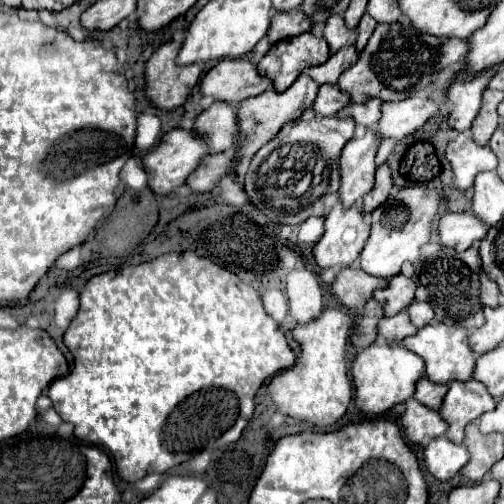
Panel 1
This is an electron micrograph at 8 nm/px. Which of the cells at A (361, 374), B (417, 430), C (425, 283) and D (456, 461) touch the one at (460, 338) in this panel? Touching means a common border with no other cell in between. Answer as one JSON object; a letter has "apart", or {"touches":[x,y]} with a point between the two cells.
{"A":{"touches":[416,355]},"B":"apart","C":{"touches":[452,325]},"D":"apart"}

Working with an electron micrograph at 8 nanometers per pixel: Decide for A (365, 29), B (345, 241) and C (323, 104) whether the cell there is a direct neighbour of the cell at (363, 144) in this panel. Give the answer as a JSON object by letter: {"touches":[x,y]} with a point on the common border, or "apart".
{"A":"apart","B":{"touches":[349,207]},"C":"apart"}

